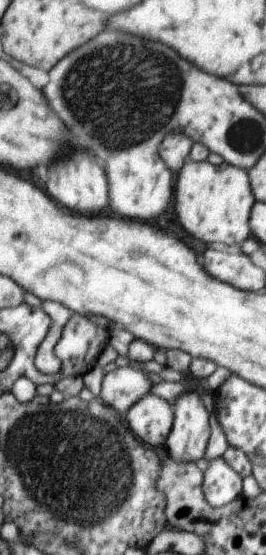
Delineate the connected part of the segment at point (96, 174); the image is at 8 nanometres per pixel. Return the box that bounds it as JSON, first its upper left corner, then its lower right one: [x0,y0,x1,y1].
[49,151,109,215]

